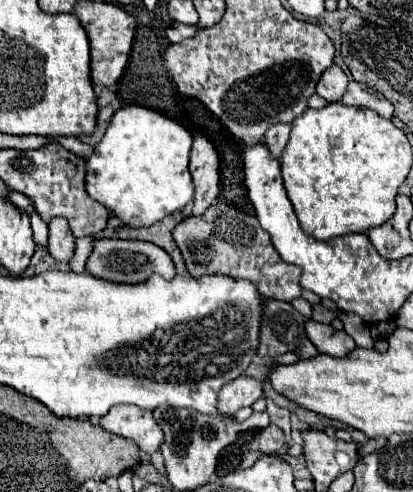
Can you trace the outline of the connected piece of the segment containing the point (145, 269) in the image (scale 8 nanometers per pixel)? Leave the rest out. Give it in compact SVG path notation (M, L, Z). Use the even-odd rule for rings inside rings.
M120 239L94 241L92 253L86 261L86 273L90 273L92 277L110 281L110 283L126 283L126 285L144 283L154 273L162 275L164 279L174 279L176 277L174 263L172 263L170 255L164 249L160 249L154 243L146 243L146 241L120 241ZM106 251L112 251L112 253L106 253Z

